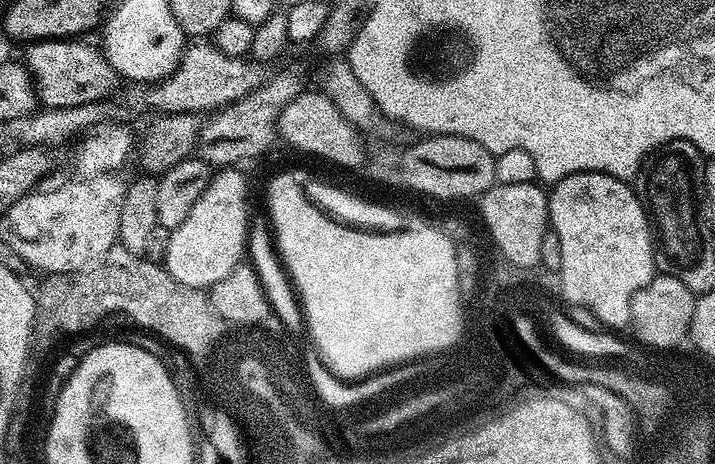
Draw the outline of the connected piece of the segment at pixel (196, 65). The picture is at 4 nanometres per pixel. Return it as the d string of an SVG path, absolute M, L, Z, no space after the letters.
M192 42L180 55L180 65L167 78L145 89L146 100L156 108L155 111L164 114L204 114L244 97L250 90L264 83L265 79L265 69L257 61L251 58L230 58L211 42Z

